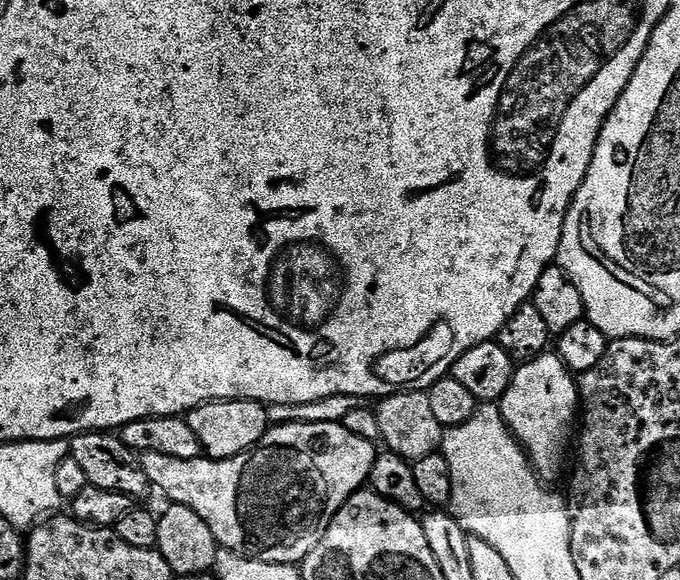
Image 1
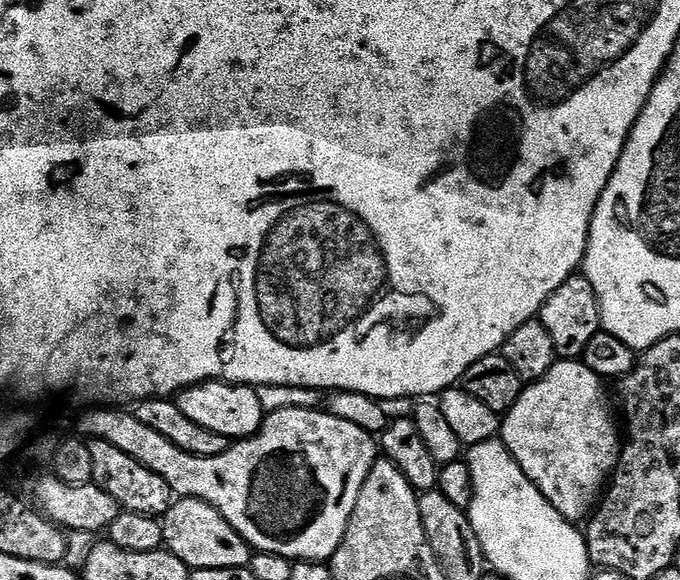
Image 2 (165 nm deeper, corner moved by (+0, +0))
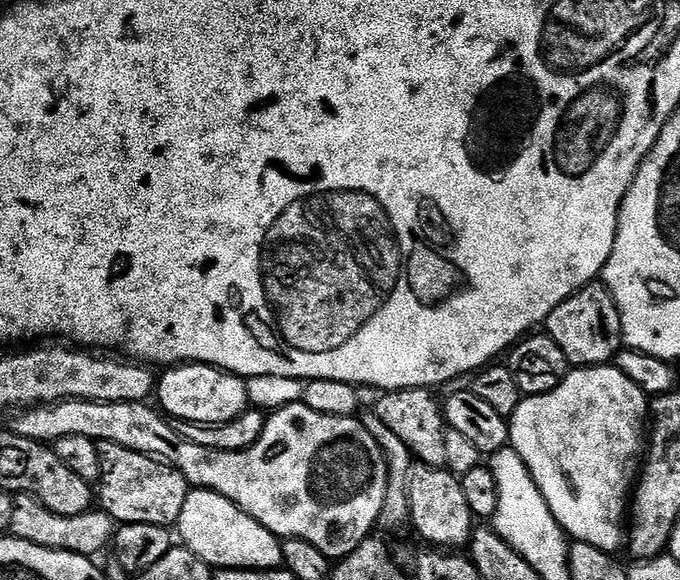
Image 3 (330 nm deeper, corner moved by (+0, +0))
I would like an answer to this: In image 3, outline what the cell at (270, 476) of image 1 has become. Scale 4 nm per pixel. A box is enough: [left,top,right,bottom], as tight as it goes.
[10,400,388,562]

